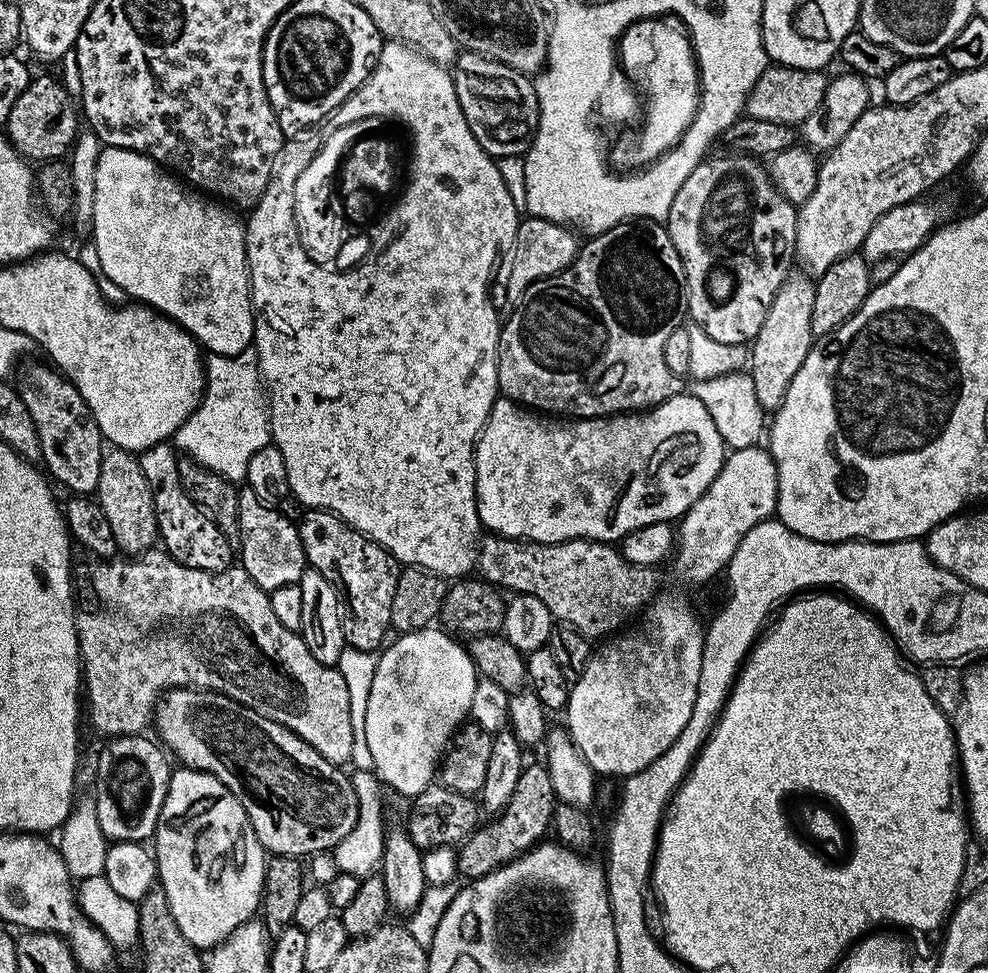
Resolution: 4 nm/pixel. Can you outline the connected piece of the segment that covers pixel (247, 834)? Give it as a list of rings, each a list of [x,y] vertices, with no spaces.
[[[180,766],[180,769],[177,767],[171,773],[169,789],[166,790],[165,802],[162,804],[161,814],[158,816],[155,826],[154,851],[156,853],[159,887],[164,889],[166,898],[170,902],[170,910],[174,914],[174,922],[178,922],[182,934],[186,934],[186,938],[195,948],[201,950],[215,948],[217,944],[220,944],[236,929],[237,925],[245,924],[247,920],[251,919],[255,915],[254,910],[257,911],[257,908],[261,905],[261,896],[264,893],[266,849],[262,847],[259,838],[256,836],[256,831],[252,829],[252,823],[242,806],[242,802],[217,776],[204,771],[203,768],[199,766]]]

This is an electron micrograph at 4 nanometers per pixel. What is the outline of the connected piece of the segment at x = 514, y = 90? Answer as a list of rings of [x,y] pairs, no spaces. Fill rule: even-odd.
[[[479,50],[472,52],[461,51],[454,61],[454,79],[456,82],[456,93],[460,99],[462,110],[466,114],[468,124],[472,132],[478,138],[478,142],[488,152],[488,155],[497,158],[504,155],[521,155],[527,153],[527,148],[533,147],[540,130],[540,98],[538,88],[532,84],[525,73],[519,72],[517,68],[509,64],[495,60]]]

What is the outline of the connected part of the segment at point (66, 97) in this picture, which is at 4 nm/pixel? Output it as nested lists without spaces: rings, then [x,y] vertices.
[[[36,74],[26,86],[26,90],[22,90],[22,98],[18,98],[18,102],[14,102],[14,106],[9,110],[6,130],[25,157],[38,160],[36,162],[55,160],[63,157],[75,144],[82,128],[79,115],[81,116],[81,113],[78,111],[78,100],[73,89],[71,92],[62,81],[55,80],[52,76]]]

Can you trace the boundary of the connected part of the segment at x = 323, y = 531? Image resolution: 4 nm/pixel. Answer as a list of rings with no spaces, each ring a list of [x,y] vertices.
[[[322,508],[307,509],[304,517],[298,520],[302,546],[307,556],[307,563],[324,573],[333,586],[341,602],[343,636],[345,643],[363,651],[375,650],[381,647],[380,642],[384,634],[391,627],[392,610],[394,602],[394,590],[398,586],[401,565],[391,556],[381,544],[359,532],[357,528],[346,523],[335,512],[329,512]]]

